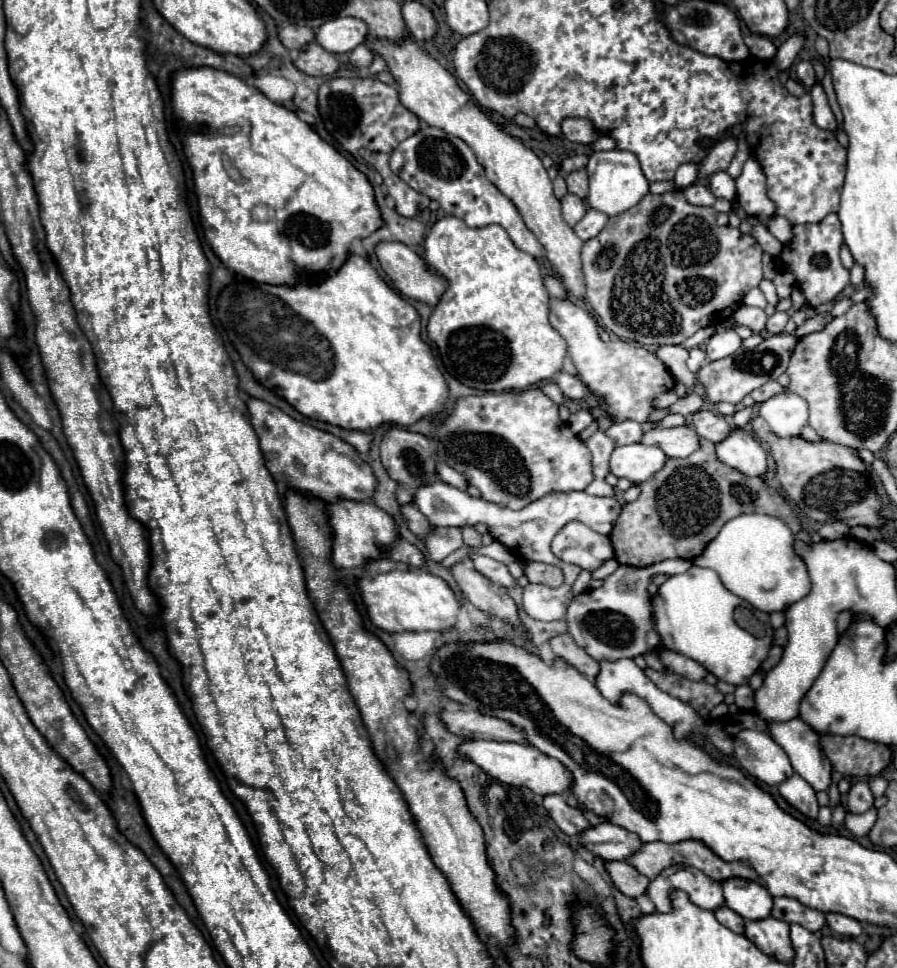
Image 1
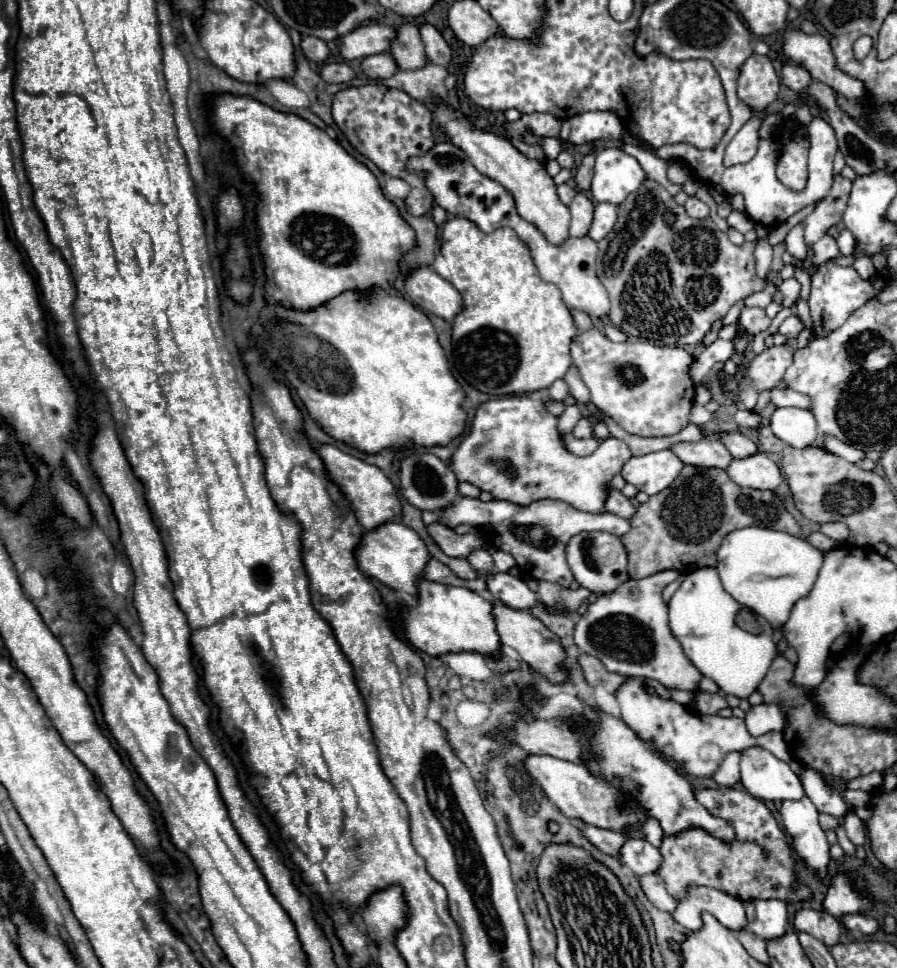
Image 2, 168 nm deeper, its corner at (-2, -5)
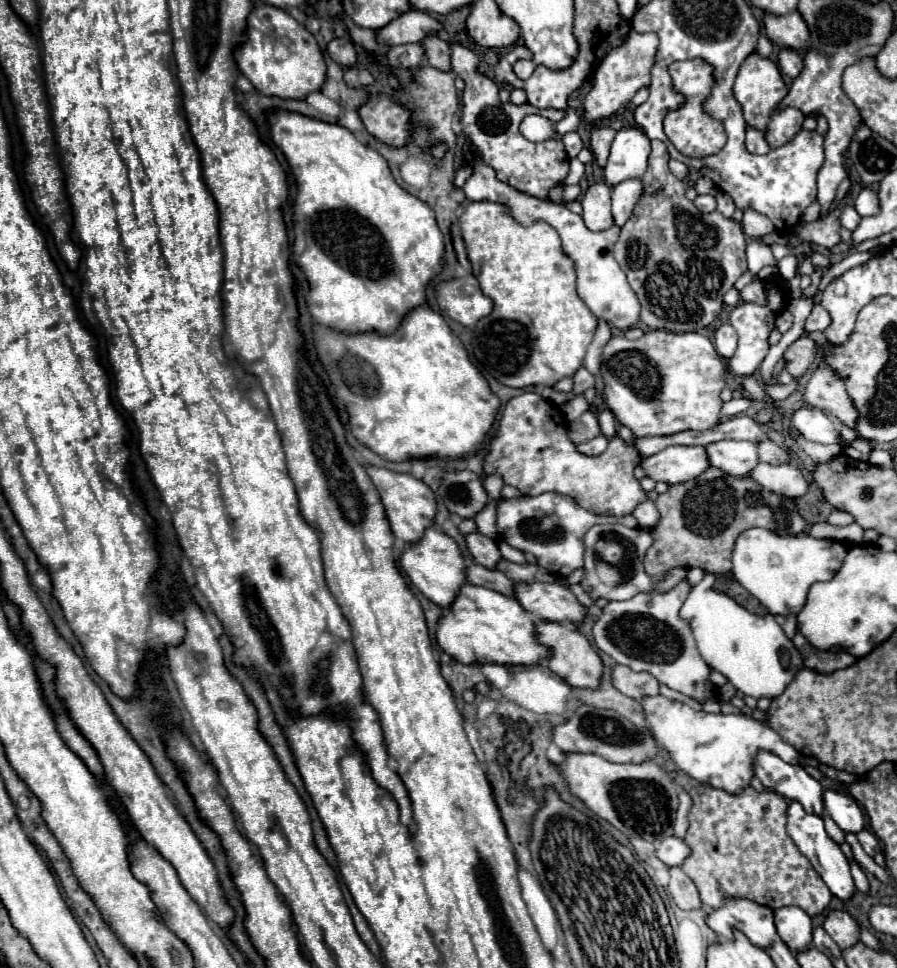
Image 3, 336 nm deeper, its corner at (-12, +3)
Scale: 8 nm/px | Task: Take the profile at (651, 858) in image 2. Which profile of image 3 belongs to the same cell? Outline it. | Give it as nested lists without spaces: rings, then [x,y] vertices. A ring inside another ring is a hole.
[[[670,836],[658,844],[656,856],[668,866],[682,866],[686,856],[690,856],[690,846],[682,838]]]

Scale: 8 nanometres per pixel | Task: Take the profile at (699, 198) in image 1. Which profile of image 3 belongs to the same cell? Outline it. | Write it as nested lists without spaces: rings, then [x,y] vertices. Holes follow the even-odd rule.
[[[698,196],[698,198],[694,200],[694,204],[696,204],[696,208],[698,208],[700,212],[714,212],[714,210],[716,210],[716,200],[714,200],[714,196]]]

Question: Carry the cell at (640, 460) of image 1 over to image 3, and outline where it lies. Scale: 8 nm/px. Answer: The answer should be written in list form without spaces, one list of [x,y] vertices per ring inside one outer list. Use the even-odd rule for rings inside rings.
[[[670,446],[654,456],[648,456],[640,464],[656,482],[678,484],[698,478],[708,466],[708,456],[704,446]]]

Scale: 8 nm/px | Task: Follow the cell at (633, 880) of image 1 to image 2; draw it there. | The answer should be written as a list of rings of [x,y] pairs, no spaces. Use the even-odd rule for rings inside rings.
[[[644,874],[640,876],[640,888],[642,892],[646,894],[646,898],[658,908],[658,910],[664,910],[664,912],[672,912],[676,908],[676,900],[666,892],[662,880],[658,874]]]

